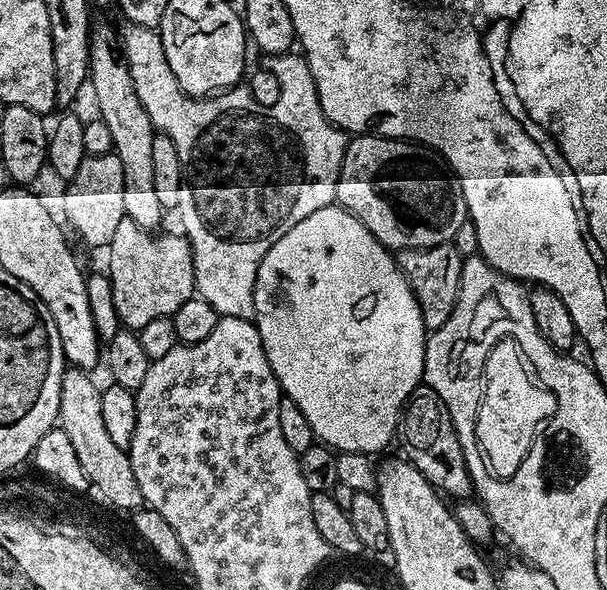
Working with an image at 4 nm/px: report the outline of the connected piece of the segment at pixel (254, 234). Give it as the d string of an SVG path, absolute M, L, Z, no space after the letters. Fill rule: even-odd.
M129 25L127 29L128 31L123 31L122 34L122 45L124 54L128 58L128 71L134 80L134 88L138 92L138 98L142 100L142 108L146 108L146 112L157 131L170 136L170 140L174 140L174 148L178 148L178 160L182 160L184 165L186 193L180 199L178 214L184 217L182 230L187 237L188 243L192 246L192 259L194 260L194 272L196 273L195 293L199 297L204 298L206 304L210 304L210 308L214 308L225 318L255 319L254 288L256 287L260 261L266 256L266 252L270 252L270 248L274 248L274 244L278 244L278 240L282 240L282 236L286 236L286 232L290 232L290 228L294 228L294 224L300 223L301 220L306 220L306 216L310 216L310 212L318 212L318 208L326 208L336 202L336 189L338 188L344 153L350 141L349 135L345 131L338 129L322 112L320 101L317 98L316 81L313 80L313 74L309 70L308 62L299 53L265 54L261 57L261 69L273 72L278 79L278 84L281 85L281 95L278 96L277 103L265 109L265 107L258 104L258 100L254 100L254 96L248 91L247 85L244 84L237 84L211 96L187 94L178 84L174 72L170 72L170 64L166 64L166 52L162 48L162 40L159 33L155 29L146 26Z

